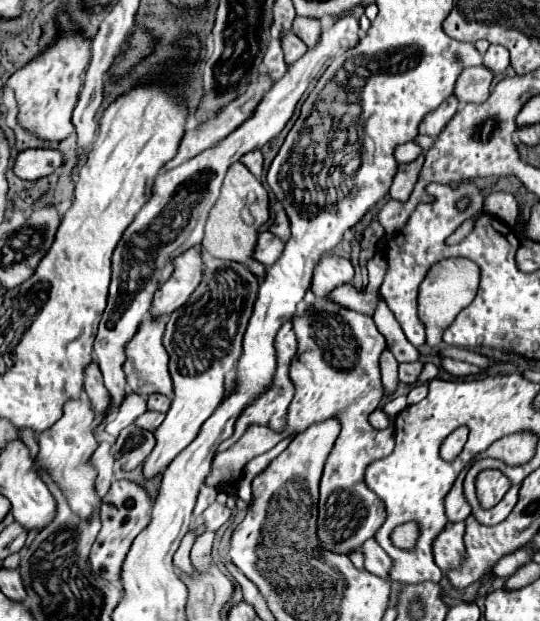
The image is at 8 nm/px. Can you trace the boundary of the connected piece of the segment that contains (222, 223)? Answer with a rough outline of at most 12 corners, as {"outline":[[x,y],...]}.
{"outline":[[241,161],[229,167],[205,225],[213,257],[253,261],[269,219],[265,187]]}

